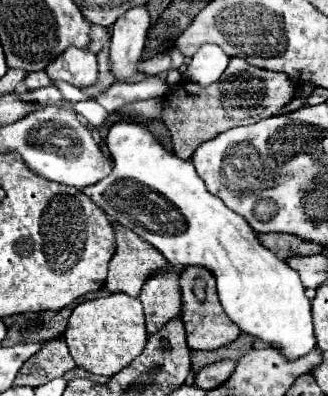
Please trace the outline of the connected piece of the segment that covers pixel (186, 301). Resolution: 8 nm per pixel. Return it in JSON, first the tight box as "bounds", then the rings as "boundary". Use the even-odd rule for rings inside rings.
{"bounds":[181,267,239,351],"boundary":[[[185,267],[181,273],[181,293],[183,293],[183,323],[185,323],[185,335],[187,335],[187,345],[193,351],[199,349],[217,349],[227,343],[231,343],[239,335],[239,327],[227,317],[223,311],[217,291],[215,291],[215,277],[205,269],[205,267]],[[193,277],[205,277],[205,285],[209,285],[209,301],[199,301],[193,293]]]}

